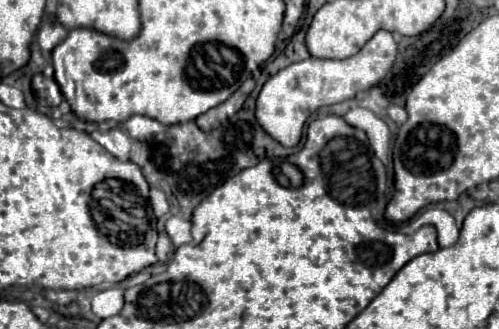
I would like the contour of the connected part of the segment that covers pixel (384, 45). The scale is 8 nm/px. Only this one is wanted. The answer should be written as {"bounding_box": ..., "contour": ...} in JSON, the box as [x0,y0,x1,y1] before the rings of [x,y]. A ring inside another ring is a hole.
{"bounding_box":[256,30,396,146],"contour":[[[378,30],[366,46],[344,60],[324,60],[308,58],[294,62],[274,74],[258,94],[256,100],[256,118],[260,126],[282,146],[296,146],[302,138],[302,126],[308,120],[310,112],[316,112],[322,106],[338,104],[354,98],[358,92],[376,86],[392,68],[396,60],[396,42],[390,32]]]}

